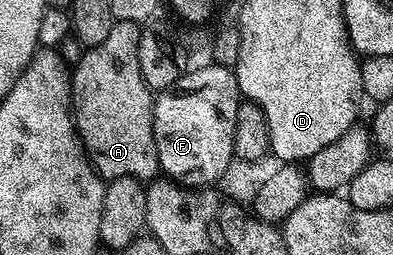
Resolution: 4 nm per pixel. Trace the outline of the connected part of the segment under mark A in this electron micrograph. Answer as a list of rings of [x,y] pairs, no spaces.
[[[115,21],[112,32],[102,43],[83,49],[82,59],[72,70],[70,97],[72,117],[78,130],[78,139],[90,157],[90,163],[104,180],[112,178],[137,178],[150,180],[159,173],[156,136],[154,135],[154,103],[152,91],[140,72],[140,36],[137,22]]]

